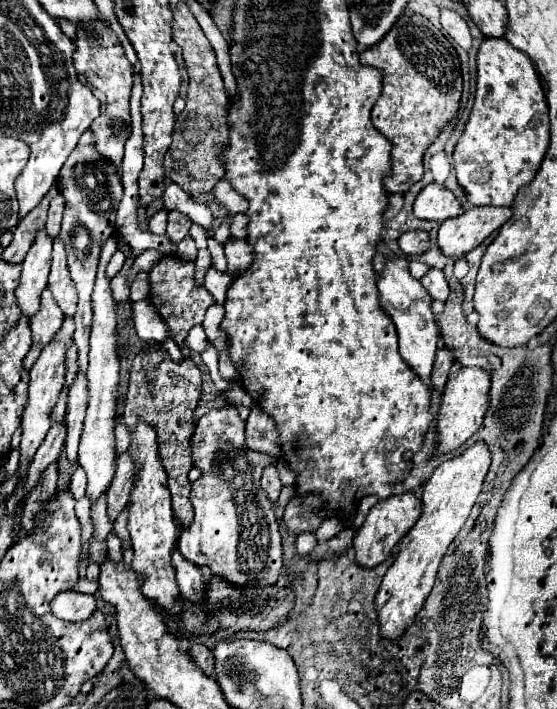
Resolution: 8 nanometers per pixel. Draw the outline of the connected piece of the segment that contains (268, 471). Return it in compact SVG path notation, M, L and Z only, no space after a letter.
M267 465L263 469L263 477L261 477L261 487L265 489L267 497L275 503L277 497L279 497L279 491L281 491L281 479L279 479L279 473L277 473L277 467L275 465Z

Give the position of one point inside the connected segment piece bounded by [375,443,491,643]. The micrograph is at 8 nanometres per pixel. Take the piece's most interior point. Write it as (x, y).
(448, 497)

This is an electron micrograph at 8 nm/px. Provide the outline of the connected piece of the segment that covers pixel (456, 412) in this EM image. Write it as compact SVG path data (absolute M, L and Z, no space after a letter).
M461 367L455 377L451 377L445 385L441 409L435 417L437 421L437 451L435 455L445 455L459 449L483 423L483 415L487 411L487 397L489 397L491 379L489 373L475 367Z

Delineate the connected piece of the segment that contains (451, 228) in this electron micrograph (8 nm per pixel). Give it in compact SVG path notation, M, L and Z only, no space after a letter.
M469 207L455 219L447 219L439 229L439 249L451 259L465 257L479 247L493 231L511 217L507 207Z

